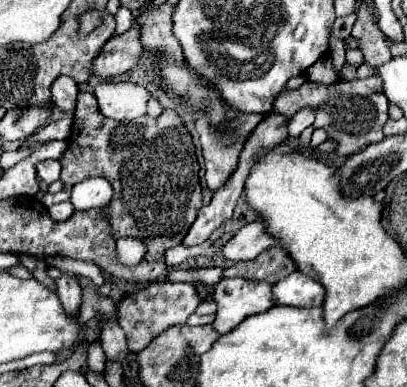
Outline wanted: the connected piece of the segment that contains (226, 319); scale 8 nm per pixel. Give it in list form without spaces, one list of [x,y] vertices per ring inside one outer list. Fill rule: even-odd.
[[[240,277],[220,279],[212,297],[216,303],[216,319],[212,321],[212,327],[220,335],[232,331],[248,315],[262,313],[274,305],[270,283]]]

